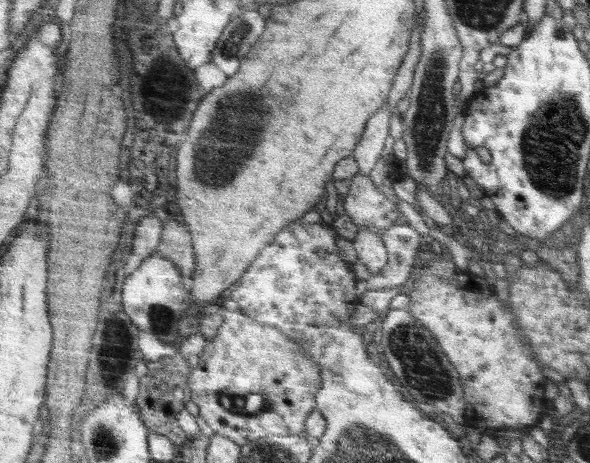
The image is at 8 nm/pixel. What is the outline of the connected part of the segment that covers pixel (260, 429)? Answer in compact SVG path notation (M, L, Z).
M224 309L222 315L223 325L214 337L206 341L203 351L198 355L199 363L191 368L188 378L189 388L197 400L199 416L217 434L228 437L240 446L270 436L303 434L304 421L316 406L316 393L322 387L322 369L318 369L318 363L301 354L301 347L291 339L285 339L278 327L265 327L239 309Z

